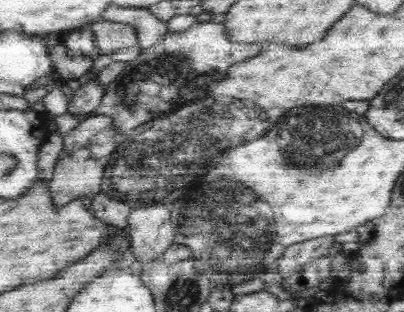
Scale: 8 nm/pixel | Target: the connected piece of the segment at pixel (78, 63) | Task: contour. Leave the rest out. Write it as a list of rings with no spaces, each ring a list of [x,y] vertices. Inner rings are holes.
[[[50,36],[47,41],[48,53],[55,72],[66,81],[75,81],[89,73],[93,67],[94,56],[84,57],[69,54],[63,42]]]

